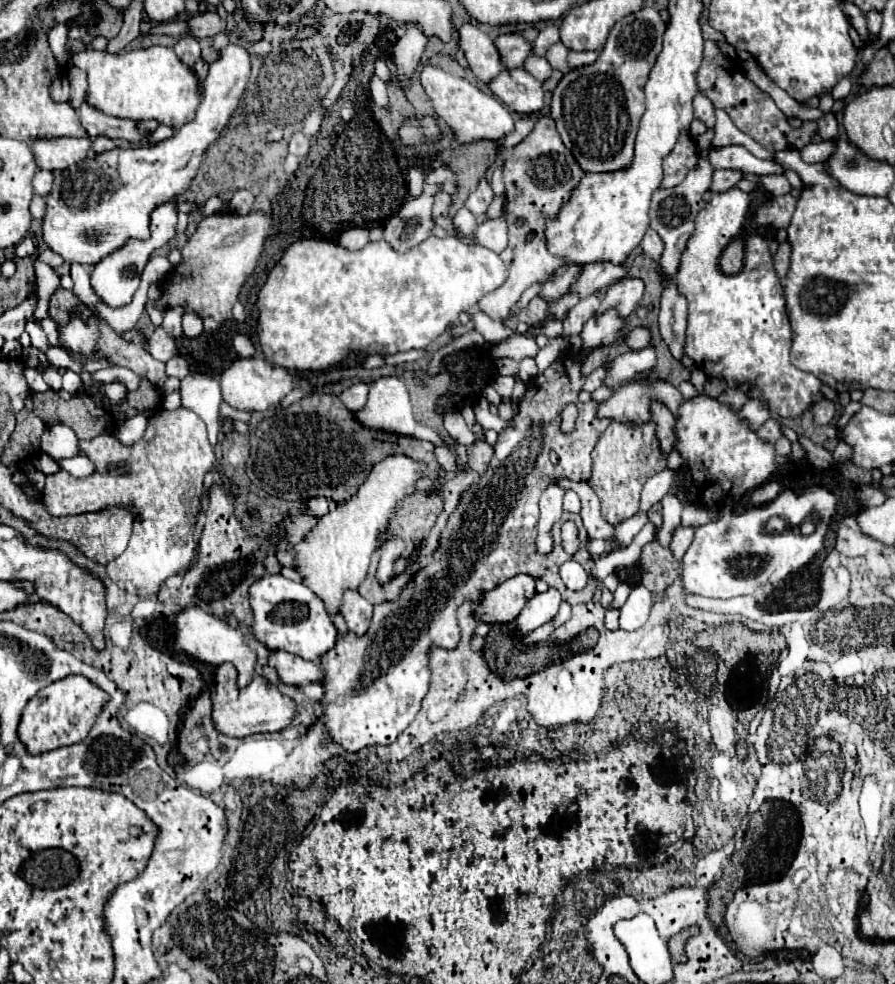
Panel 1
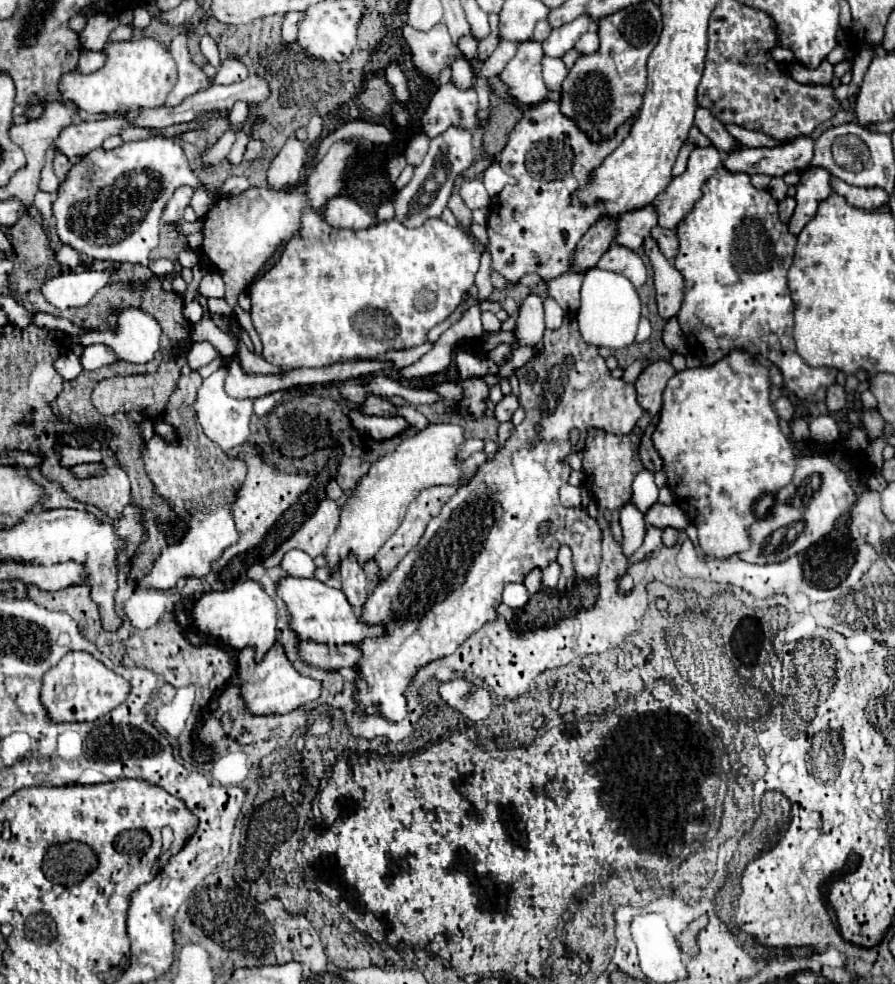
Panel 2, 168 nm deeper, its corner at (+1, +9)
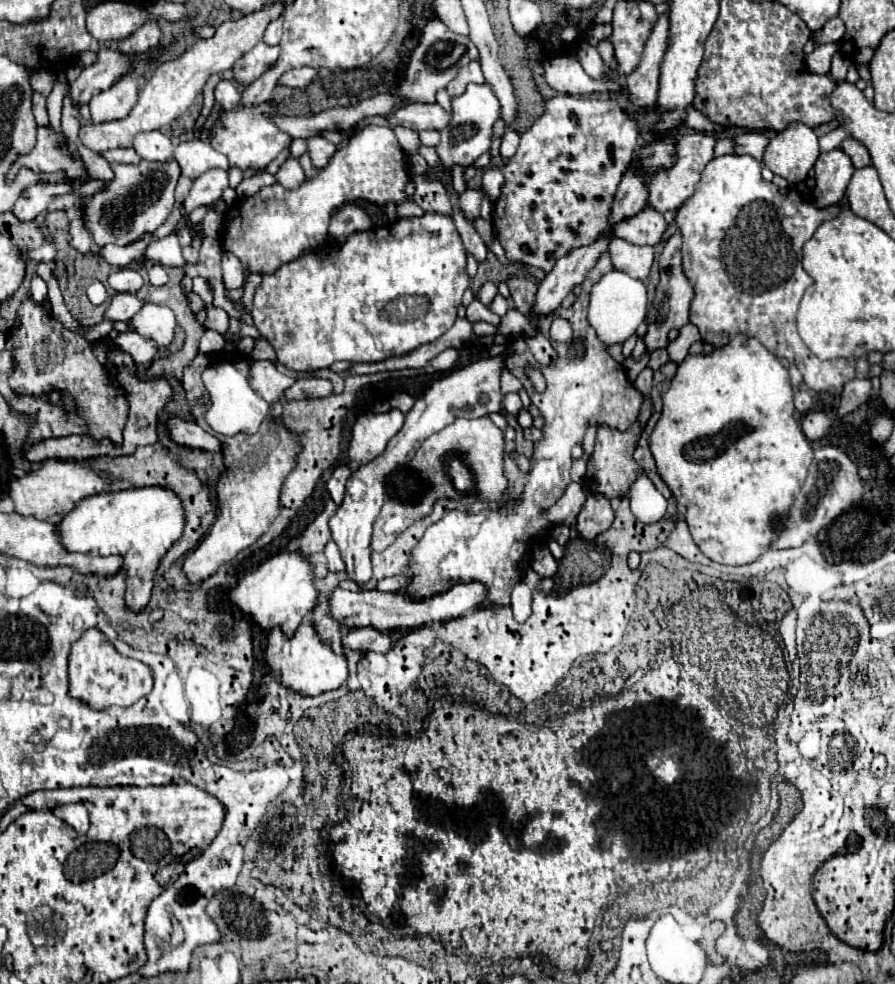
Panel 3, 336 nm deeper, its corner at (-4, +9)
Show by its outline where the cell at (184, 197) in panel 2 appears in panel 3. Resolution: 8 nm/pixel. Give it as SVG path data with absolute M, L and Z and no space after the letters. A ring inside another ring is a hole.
M207 170L205 174L201 174L195 182L193 182L193 188L189 192L189 196L185 198L183 206L185 206L185 212L193 212L195 208L199 206L207 206L207 204L213 204L221 198L221 192L223 188L229 186L229 180L227 180L227 172L225 170Z

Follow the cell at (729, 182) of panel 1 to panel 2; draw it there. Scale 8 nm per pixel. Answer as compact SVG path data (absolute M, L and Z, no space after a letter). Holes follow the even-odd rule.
M800 136L780 148L740 148L722 160L730 172L784 176L788 172L806 168L814 154L814 140Z

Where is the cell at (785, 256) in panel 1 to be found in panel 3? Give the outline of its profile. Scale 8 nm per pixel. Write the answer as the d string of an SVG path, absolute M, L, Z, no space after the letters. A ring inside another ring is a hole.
M841 148L823 152L815 162L815 180L817 180L817 186L813 190L815 204L841 202L853 172L855 166Z

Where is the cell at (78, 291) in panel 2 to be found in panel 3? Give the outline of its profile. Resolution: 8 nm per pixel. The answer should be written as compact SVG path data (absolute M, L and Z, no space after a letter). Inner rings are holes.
M185 216L181 218L181 222L177 224L177 228L169 236L159 238L159 240L155 240L155 242L149 244L145 258L155 260L155 262L159 262L163 266L185 266L185 260L181 256L181 244L179 244L179 238L177 238L177 232L183 226L185 226Z

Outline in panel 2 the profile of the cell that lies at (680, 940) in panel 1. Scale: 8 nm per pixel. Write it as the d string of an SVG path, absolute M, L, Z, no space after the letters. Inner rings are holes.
M700 916L698 920L690 922L688 928L680 934L678 946L680 946L680 950L682 950L686 956L696 956L696 936L698 936L700 928L704 928L706 922L708 922L708 918L706 918L706 916Z

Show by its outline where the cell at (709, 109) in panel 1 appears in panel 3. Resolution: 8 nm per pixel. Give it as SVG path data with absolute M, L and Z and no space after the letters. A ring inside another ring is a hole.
M745 132L745 134L739 134L735 136L735 152L741 152L741 154L749 154L753 156L755 160L763 160L763 152L769 144L769 138L763 134L763 132Z

